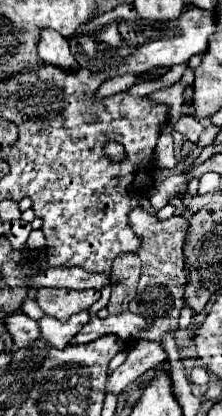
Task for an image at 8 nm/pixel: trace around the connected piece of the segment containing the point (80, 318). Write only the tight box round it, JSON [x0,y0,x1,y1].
[39,312,89,350]

